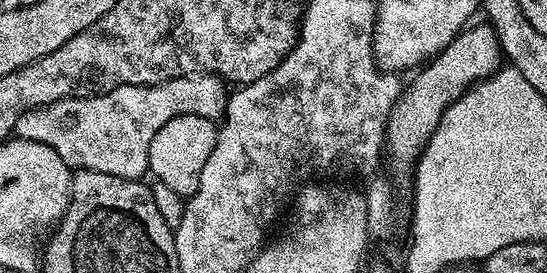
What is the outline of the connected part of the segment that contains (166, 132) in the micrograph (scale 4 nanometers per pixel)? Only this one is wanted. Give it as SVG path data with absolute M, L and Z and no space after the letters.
M181 114L157 134L153 134L153 142L149 142L149 162L147 163L150 175L158 183L177 190L185 198L189 198L197 190L201 182L201 170L205 170L205 162L209 162L209 154L213 154L215 143L219 137L219 129L216 121L207 116L197 114Z

